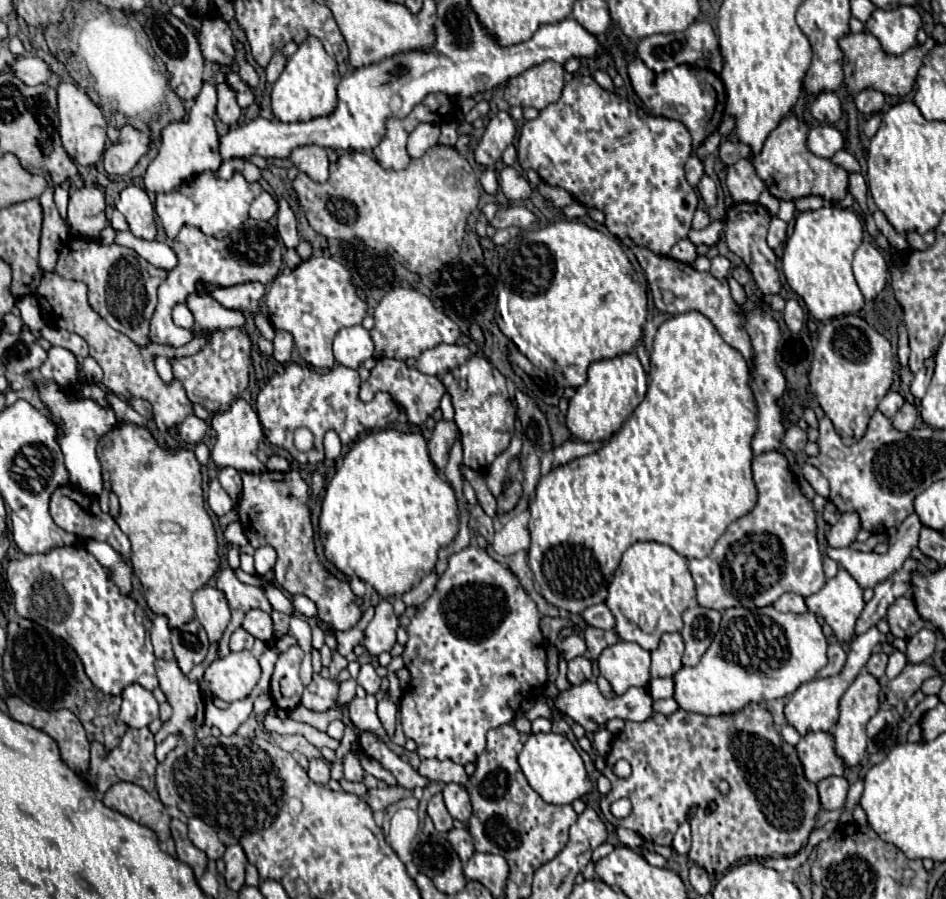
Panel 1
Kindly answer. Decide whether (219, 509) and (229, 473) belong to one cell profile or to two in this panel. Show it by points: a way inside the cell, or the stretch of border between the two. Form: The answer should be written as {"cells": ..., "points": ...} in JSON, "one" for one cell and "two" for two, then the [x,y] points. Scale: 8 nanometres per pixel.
{"cells":"two","points":[[217,479],[225,489],[225,492],[231,497],[231,500],[236,503]]}

